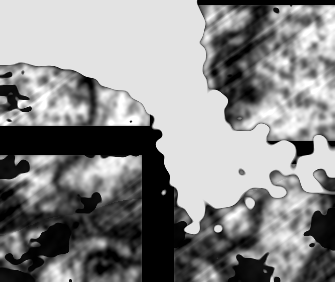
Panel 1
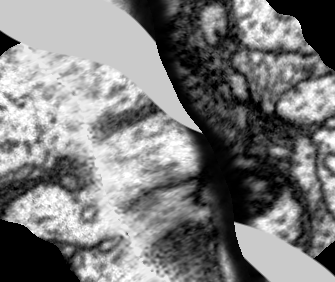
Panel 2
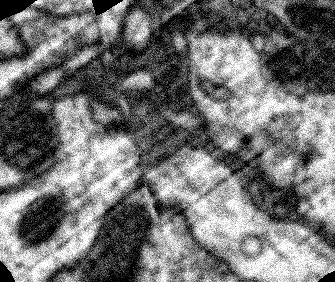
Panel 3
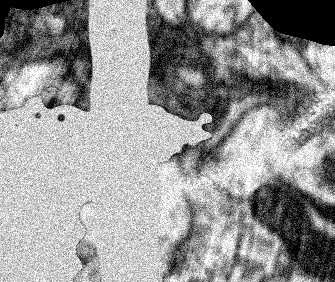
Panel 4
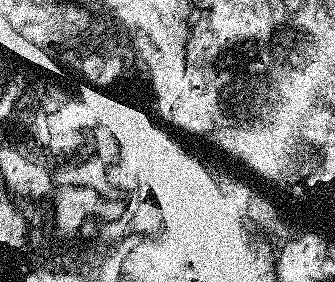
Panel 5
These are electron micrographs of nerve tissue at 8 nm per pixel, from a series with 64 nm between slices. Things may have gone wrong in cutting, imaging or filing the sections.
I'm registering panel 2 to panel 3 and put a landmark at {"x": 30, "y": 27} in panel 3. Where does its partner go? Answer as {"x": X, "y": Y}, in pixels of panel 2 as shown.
{"x": 287, "y": 78}

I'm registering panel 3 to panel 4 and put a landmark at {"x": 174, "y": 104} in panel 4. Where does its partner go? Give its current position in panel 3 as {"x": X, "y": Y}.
{"x": 166, "y": 113}

